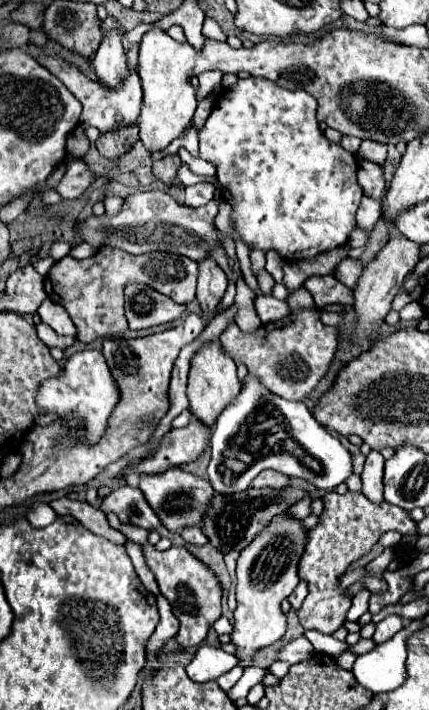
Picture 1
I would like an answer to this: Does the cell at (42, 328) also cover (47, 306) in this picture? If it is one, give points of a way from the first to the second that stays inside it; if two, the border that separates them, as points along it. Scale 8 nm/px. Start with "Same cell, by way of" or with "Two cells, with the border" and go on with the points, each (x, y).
Two cells, with the border (42, 321), (45, 324), (49, 324), (57, 334), (76, 337)

